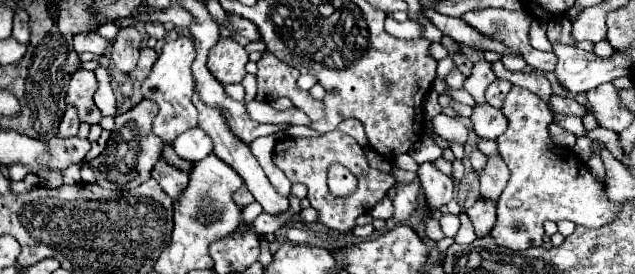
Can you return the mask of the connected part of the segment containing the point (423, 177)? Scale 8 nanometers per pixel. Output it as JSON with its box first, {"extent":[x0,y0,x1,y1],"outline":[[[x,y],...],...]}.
{"extent":[418,161,454,211],"outline":[[[426,161],[426,163],[420,165],[418,177],[420,177],[422,189],[426,193],[428,207],[432,211],[444,207],[452,199],[452,195],[454,195],[454,179],[440,173],[440,169],[432,161]]]}

